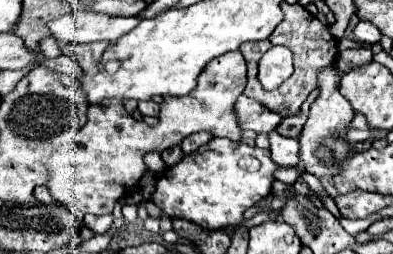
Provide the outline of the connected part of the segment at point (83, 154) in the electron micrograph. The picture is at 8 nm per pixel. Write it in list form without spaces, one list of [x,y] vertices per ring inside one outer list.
[[[240,51],[224,53],[206,65],[198,75],[198,85],[192,93],[174,97],[166,95],[160,105],[160,115],[156,125],[146,125],[128,115],[122,101],[106,99],[90,105],[86,125],[74,133],[72,145],[58,151],[52,159],[50,179],[46,183],[50,195],[80,213],[106,215],[112,213],[114,203],[132,187],[138,185],[140,177],[146,173],[144,155],[148,151],[166,151],[182,143],[188,135],[196,131],[206,131],[214,137],[226,137],[232,141],[242,139],[242,129],[236,119],[234,103],[244,93],[246,87],[246,61]]]

